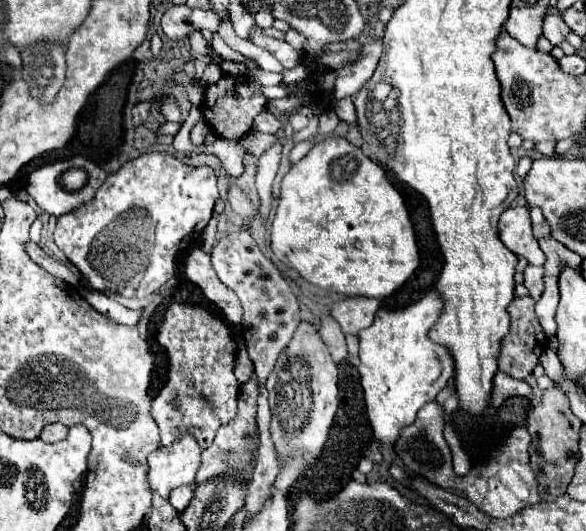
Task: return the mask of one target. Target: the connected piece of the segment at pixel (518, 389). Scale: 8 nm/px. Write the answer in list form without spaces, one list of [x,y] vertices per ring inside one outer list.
[[[496,372],[492,384],[494,386],[492,386],[490,408],[498,408],[506,398],[512,398],[512,396],[530,396],[532,394],[532,388],[524,380],[512,380],[504,372]]]

